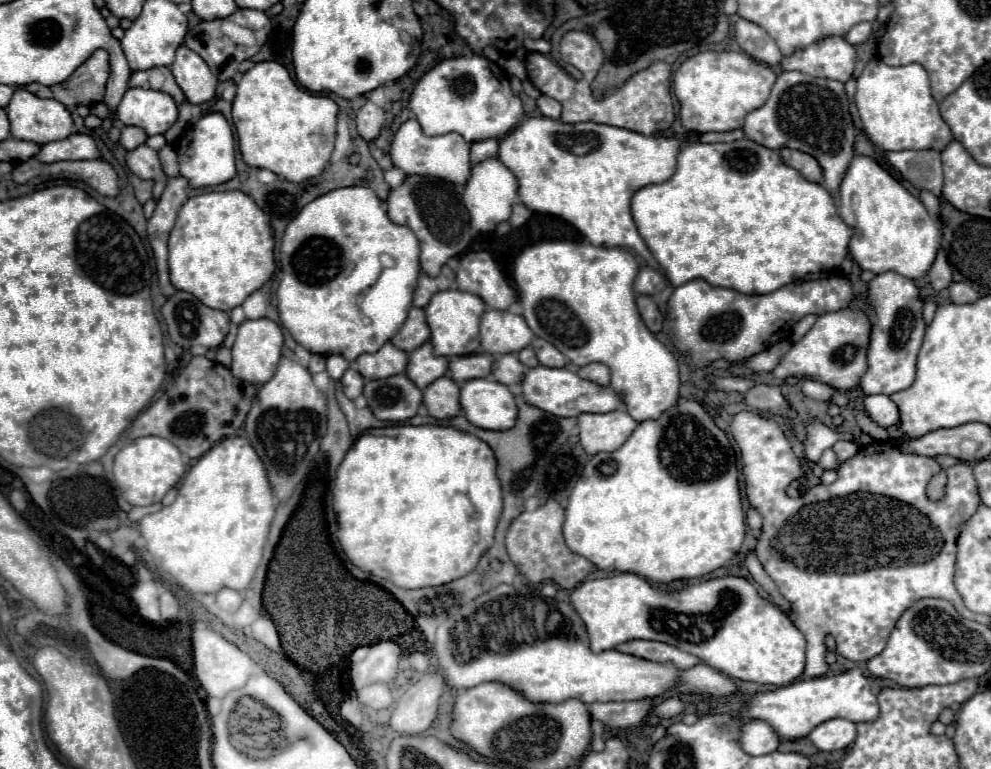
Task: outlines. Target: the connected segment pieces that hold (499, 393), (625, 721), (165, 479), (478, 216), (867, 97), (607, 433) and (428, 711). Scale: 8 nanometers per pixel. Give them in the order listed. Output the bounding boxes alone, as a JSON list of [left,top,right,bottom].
[[461,379,517,429],[591,699,655,729],[113,437,185,505],[463,157,517,233],[855,59,953,151],[577,409,637,455],[389,673,445,735]]

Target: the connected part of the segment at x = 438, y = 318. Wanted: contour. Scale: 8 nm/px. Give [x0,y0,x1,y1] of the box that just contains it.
[425,291,485,357]

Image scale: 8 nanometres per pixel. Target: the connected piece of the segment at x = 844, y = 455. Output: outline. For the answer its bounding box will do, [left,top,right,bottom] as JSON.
[833,441,859,463]

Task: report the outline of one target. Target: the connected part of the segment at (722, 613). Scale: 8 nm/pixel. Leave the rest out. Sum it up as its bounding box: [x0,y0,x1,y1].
[571,573,805,685]

